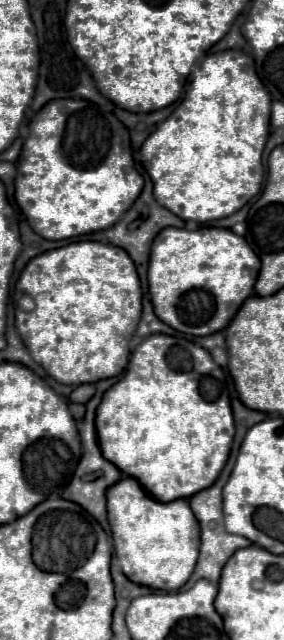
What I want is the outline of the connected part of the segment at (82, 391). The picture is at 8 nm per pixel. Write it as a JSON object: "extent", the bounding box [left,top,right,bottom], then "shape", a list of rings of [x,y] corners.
{"extent":[70,384,94,404],"shape":[[[82,384],[76,386],[70,394],[70,402],[78,402],[78,404],[86,404],[90,398],[94,396],[94,386],[92,384]]]}

